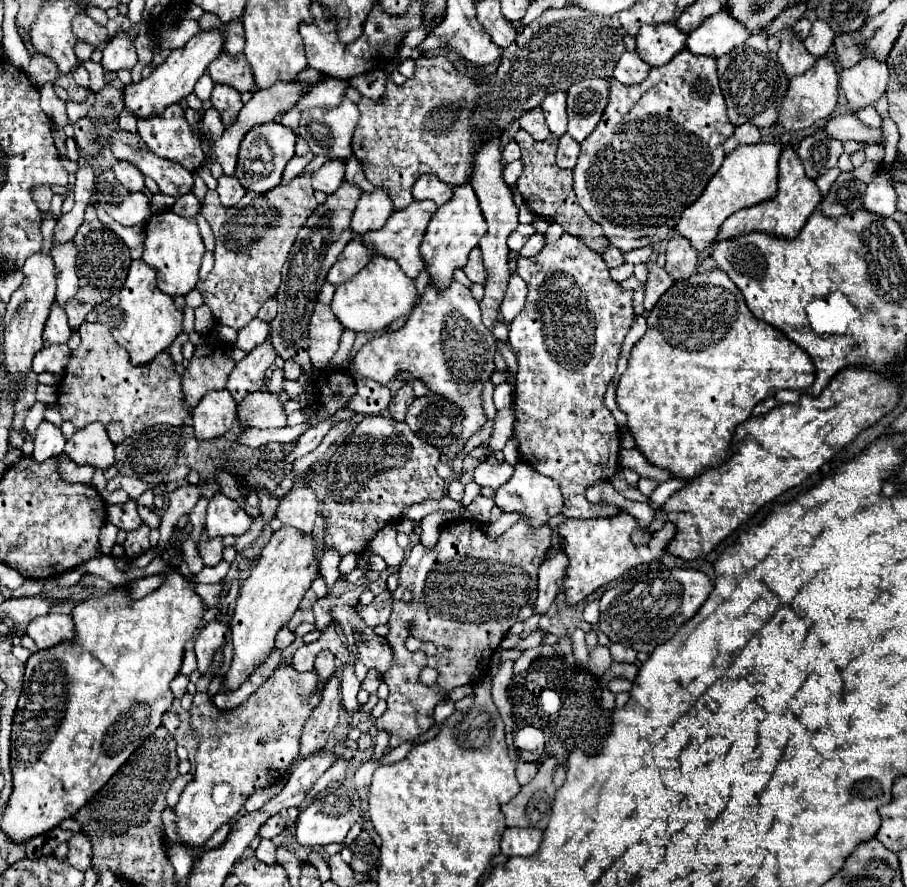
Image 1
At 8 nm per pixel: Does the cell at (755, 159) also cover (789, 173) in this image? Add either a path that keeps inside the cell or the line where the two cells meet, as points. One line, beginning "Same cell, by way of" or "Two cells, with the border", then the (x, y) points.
Two cells, with the border (720, 231), (722, 223), (732, 213), (752, 205), (756, 206), (758, 203), (768, 201), (769, 198), (776, 195), (778, 190), (778, 161), (783, 143)

